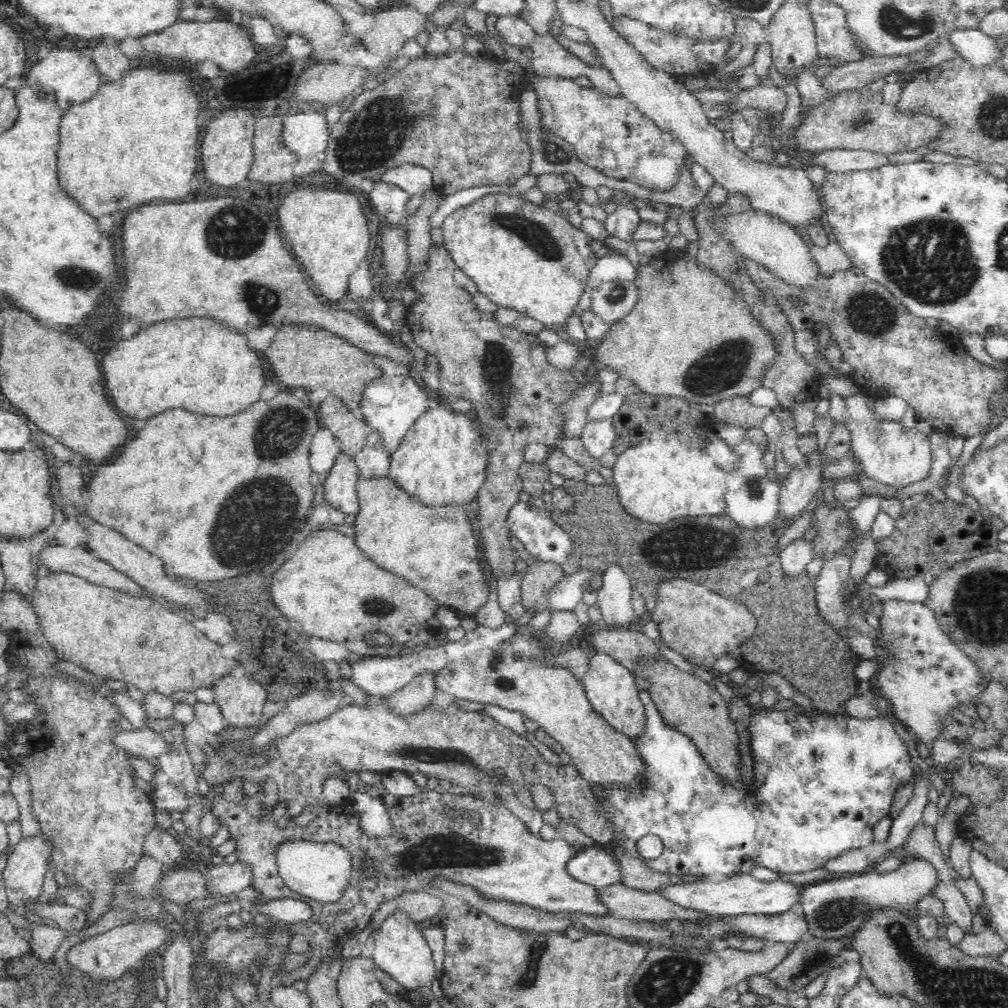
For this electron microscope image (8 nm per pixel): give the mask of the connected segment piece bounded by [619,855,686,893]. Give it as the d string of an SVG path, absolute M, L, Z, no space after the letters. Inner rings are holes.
M624 855L619 858L619 865L623 874L621 883L646 892L663 892L664 888L686 883L680 876L661 873L642 863L642 858Z

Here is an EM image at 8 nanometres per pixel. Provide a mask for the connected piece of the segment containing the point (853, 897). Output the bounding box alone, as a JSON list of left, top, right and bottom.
[801,858,939,938]

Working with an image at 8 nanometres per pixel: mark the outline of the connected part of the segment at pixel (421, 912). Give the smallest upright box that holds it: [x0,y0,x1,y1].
[371,889,444,931]

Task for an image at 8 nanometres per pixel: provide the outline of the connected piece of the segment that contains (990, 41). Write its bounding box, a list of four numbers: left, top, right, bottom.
[948,28,1001,64]

